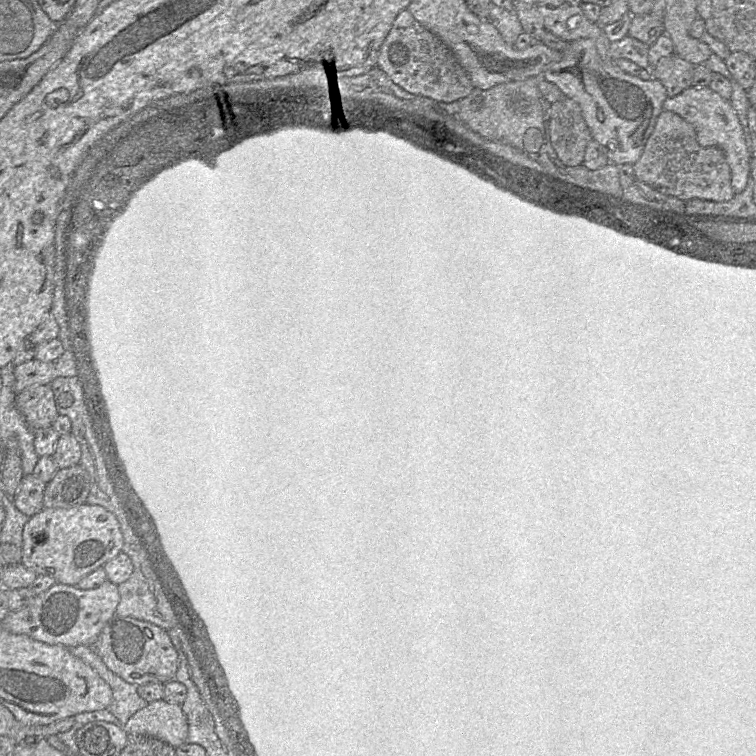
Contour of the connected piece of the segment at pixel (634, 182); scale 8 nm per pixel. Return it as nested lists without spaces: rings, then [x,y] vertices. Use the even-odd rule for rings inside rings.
[[[630,163],[619,165],[622,197],[656,208],[684,212],[686,200],[660,192],[637,179],[634,166]]]

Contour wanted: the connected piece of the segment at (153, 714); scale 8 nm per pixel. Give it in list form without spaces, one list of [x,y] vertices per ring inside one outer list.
[[[161,700],[148,703],[123,726],[128,735],[155,737],[174,748],[187,743],[188,724],[181,705]]]

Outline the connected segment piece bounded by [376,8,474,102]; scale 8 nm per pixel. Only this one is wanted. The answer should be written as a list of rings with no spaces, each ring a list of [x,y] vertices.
[[[406,8],[398,13],[382,42],[376,66],[403,90],[439,102],[452,102],[464,98],[474,88],[468,74],[452,52]]]

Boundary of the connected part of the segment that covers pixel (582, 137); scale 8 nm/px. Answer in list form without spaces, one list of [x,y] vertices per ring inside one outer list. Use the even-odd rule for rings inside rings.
[[[563,97],[549,105],[549,140],[564,165],[581,164],[591,139],[581,110],[573,100]]]

